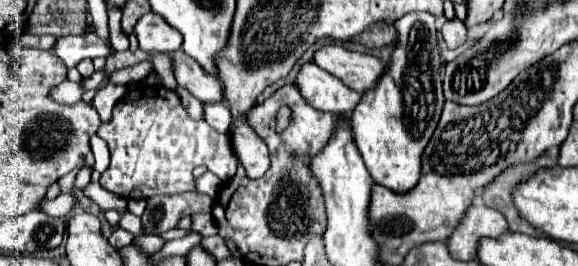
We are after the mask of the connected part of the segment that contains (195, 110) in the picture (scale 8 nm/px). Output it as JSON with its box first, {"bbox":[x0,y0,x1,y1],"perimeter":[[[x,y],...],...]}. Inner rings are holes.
{"bbox":[176,86,202,120],"perimeter":[[[178,86],[176,92],[180,94],[182,106],[186,108],[188,116],[190,116],[192,120],[200,120],[200,118],[202,118],[202,102],[198,102],[198,98],[194,98],[188,90],[184,90],[184,88],[180,88],[180,86]]]}

